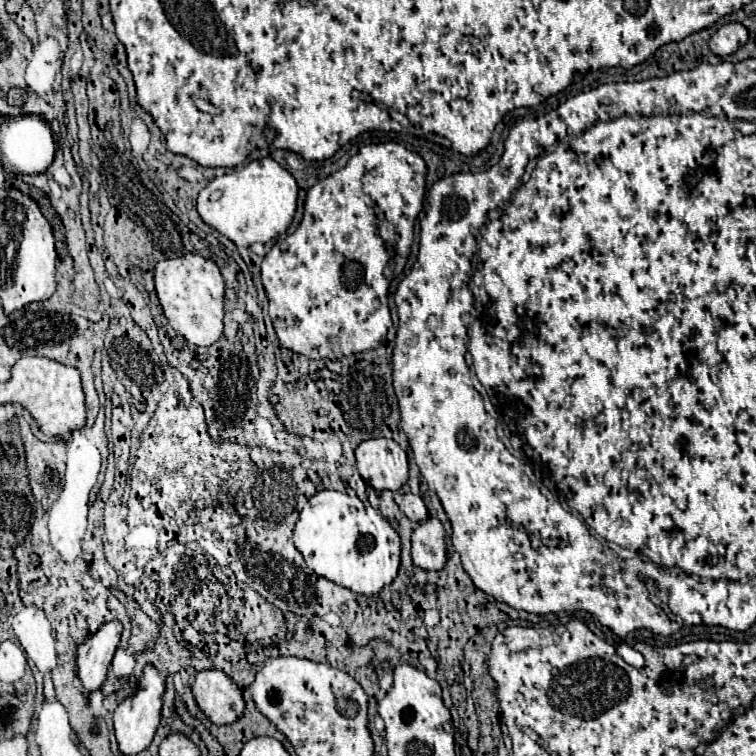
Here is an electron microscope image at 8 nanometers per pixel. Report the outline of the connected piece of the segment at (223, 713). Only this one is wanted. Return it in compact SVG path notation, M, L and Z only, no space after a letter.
M202 670L190 686L200 710L212 724L234 724L246 710L240 686L222 670Z

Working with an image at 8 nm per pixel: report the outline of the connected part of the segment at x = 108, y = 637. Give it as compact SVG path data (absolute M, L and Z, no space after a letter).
M110 620L78 646L78 678L86 692L98 690L106 680L120 636L122 624L118 620Z

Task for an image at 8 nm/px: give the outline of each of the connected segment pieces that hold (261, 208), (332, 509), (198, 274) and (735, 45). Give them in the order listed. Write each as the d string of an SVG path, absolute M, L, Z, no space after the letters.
M270 156L252 160L248 166L224 176L216 176L198 196L200 218L230 238L236 246L252 246L254 242L268 242L286 232L296 212L298 184L294 176L274 162Z
M316 492L294 526L294 544L310 570L356 594L380 592L396 578L400 566L398 532L376 508L364 506L358 496L348 496L346 492Z
M196 252L166 258L154 264L154 284L164 316L188 344L210 346L224 330L224 278L220 266Z
M730 22L724 24L722 28L718 28L712 38L710 38L710 52L716 56L730 56L734 54L740 46L744 46L748 42L748 30L738 24L738 22Z

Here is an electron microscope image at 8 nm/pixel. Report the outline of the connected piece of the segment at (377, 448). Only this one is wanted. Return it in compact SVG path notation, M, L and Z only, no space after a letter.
M364 440L356 448L358 472L374 490L400 490L408 480L408 458L398 442Z

